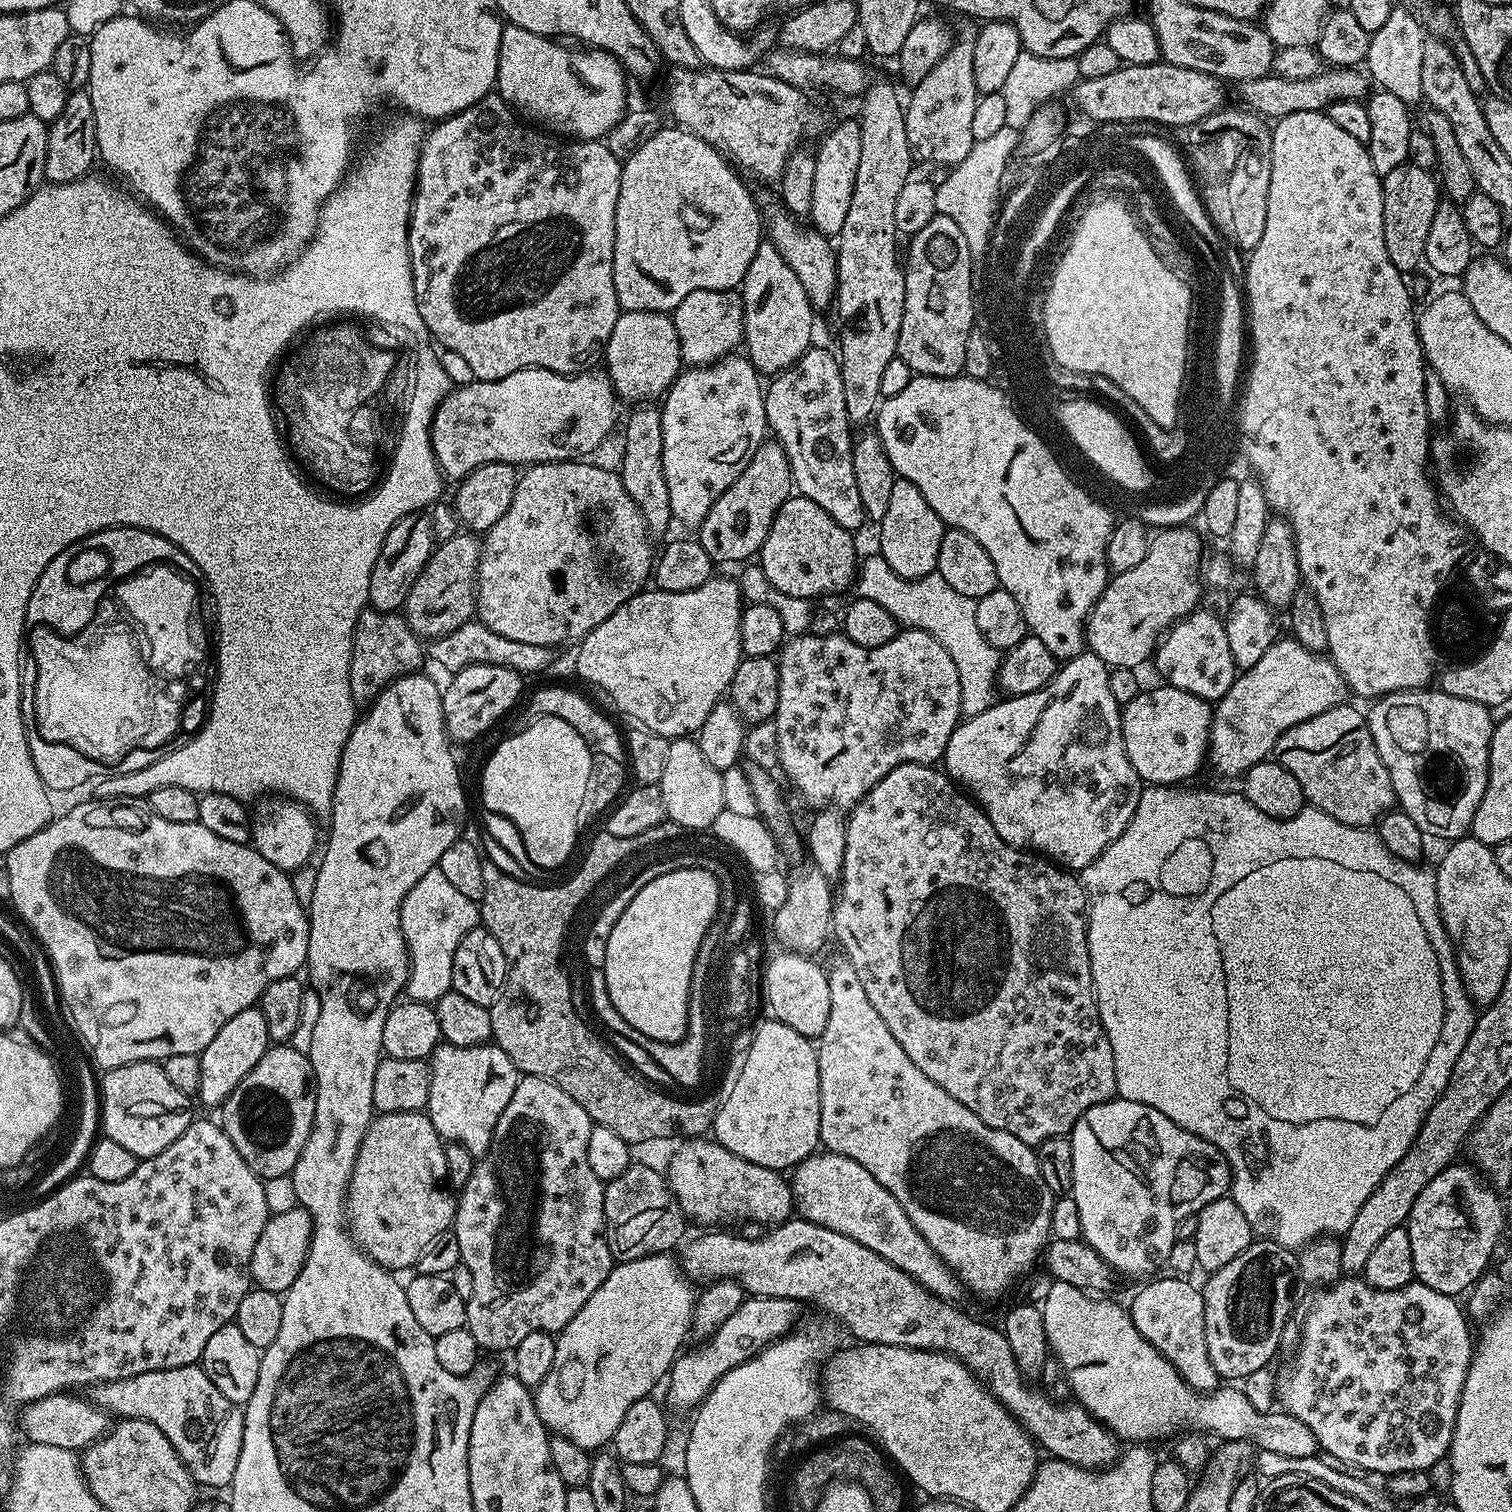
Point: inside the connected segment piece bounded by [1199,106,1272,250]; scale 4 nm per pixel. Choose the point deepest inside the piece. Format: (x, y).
(1239, 212)

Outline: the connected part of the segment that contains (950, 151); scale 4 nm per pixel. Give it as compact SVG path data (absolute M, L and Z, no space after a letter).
M972 22L964 24L955 33L954 39L948 46L948 52L938 64L911 89L912 97L907 97L904 109L906 122L906 142L910 142L910 150L917 161L925 160L931 166L951 166L962 162L966 154L970 154L972 145L978 139L976 132L976 99L978 93L974 86L974 38L977 25Z

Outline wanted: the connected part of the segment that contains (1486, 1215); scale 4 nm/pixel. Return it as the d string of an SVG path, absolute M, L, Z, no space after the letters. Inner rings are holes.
M1460 1163L1449 1164L1447 1168L1434 1174L1430 1182L1426 1182L1422 1194L1418 1194L1418 1198L1414 1198L1414 1206L1410 1206L1406 1225L1410 1234L1410 1255L1414 1258L1415 1279L1430 1286L1430 1290L1438 1290L1438 1294L1454 1297L1467 1293L1488 1271L1493 1263L1492 1255L1500 1244L1500 1235L1504 1232L1505 1201L1491 1184L1482 1179L1481 1173L1475 1167Z

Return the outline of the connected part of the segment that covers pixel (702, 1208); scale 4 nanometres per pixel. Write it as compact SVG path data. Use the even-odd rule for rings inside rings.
M692 1138L681 1144L668 1164L666 1179L689 1221L708 1224L704 1226L732 1226L735 1220L775 1226L793 1219L792 1186L777 1169L746 1162L712 1138Z

